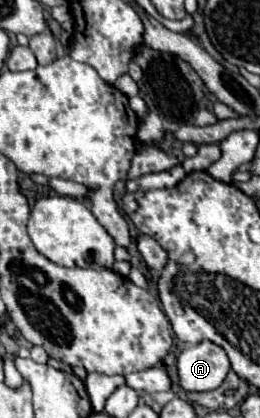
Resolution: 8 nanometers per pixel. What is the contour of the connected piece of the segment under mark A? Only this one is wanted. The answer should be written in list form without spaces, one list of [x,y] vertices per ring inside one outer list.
[[[213,341],[187,347],[177,357],[179,383],[185,391],[213,391],[225,381],[229,369],[227,353]]]

